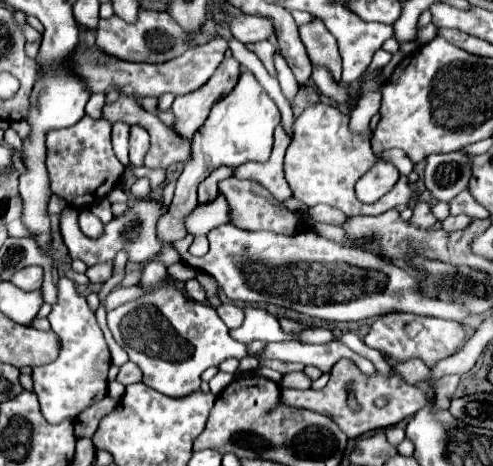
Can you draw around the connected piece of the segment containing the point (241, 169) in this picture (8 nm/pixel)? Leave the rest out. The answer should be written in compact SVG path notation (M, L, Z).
M278 126L274 148L268 162L266 164L246 162L234 170L234 176L262 184L280 204L284 204L286 200L292 198L292 192L284 180L284 154L286 154L288 144L290 144L290 138L284 134L282 126Z

